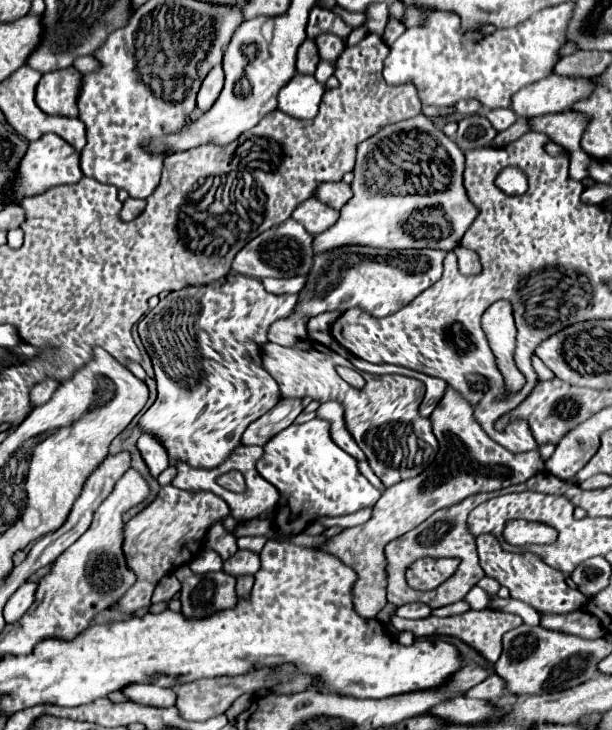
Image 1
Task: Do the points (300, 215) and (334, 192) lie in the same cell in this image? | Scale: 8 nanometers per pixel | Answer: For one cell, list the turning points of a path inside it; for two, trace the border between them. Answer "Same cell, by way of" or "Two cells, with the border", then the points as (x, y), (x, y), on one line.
Two cells, with the border (315, 196), (316, 199), (318, 199), (318, 201), (325, 203), (326, 205), (328, 205), (328, 207), (339, 210)

